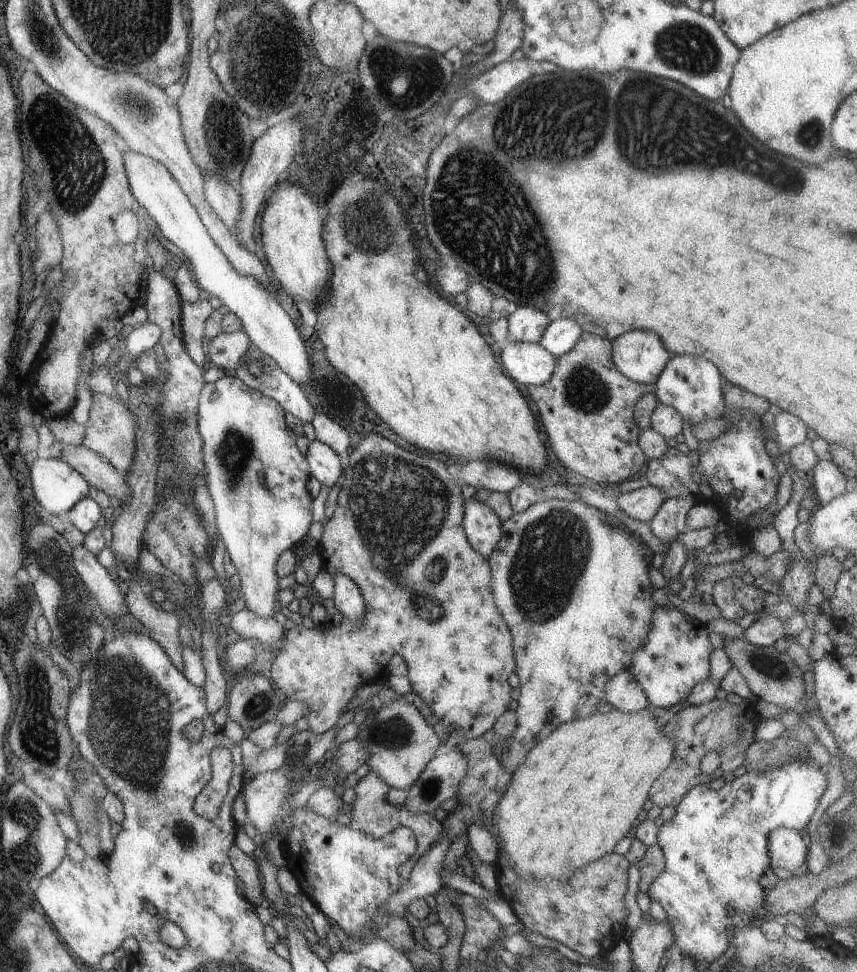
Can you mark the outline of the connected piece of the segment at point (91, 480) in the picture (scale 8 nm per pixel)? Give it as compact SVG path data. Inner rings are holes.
M61 444L60 459L78 472L87 484L108 497L117 498L121 504L130 495L123 476L91 449L78 445Z

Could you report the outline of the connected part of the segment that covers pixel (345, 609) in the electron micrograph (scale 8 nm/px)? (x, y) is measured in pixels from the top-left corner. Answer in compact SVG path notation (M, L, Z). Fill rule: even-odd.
M334 574L332 578L335 609L345 620L353 624L360 623L365 616L365 602L363 602L359 588L341 574Z

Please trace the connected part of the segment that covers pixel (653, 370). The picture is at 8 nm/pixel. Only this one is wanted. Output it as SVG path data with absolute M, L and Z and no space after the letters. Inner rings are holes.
M629 330L617 335L612 343L615 369L637 384L654 385L672 356L655 334L647 330Z

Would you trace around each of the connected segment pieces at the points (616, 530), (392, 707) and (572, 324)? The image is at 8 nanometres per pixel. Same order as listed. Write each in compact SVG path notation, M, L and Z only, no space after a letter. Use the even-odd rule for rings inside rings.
M556 499L540 500L529 506L527 510L511 514L509 518L501 522L501 538L495 544L493 552L486 558L489 566L489 588L491 588L493 604L495 604L497 612L501 614L501 618L505 620L507 628L509 628L512 638L513 660L515 662L514 673L519 679L519 686L517 686L519 688L519 698L517 698L517 708L515 709L516 728L511 736L505 738L505 742L507 742L507 744L503 744L505 752L499 758L496 758L499 766L510 775L525 760L525 754L537 742L551 734L557 726L560 726L563 722L596 713L595 706L599 702L603 703L605 701L605 698L603 698L603 684L618 671L626 671L629 664L631 664L633 652L647 642L647 632L651 627L649 618L651 618L651 614L656 608L656 604L651 599L652 585L647 576L652 554L635 533L628 531L621 524L615 526L607 521L604 522L600 517L601 514L601 511L584 504L579 499L570 502Z
M401 696L395 698L381 702L378 710L370 708L366 711L364 720L357 725L358 732L354 738L367 752L365 764L369 770L373 770L385 785L404 790L415 782L417 774L434 758L433 754L442 743L413 704Z
M573 318L552 320L538 340L554 357L568 351L583 332Z

